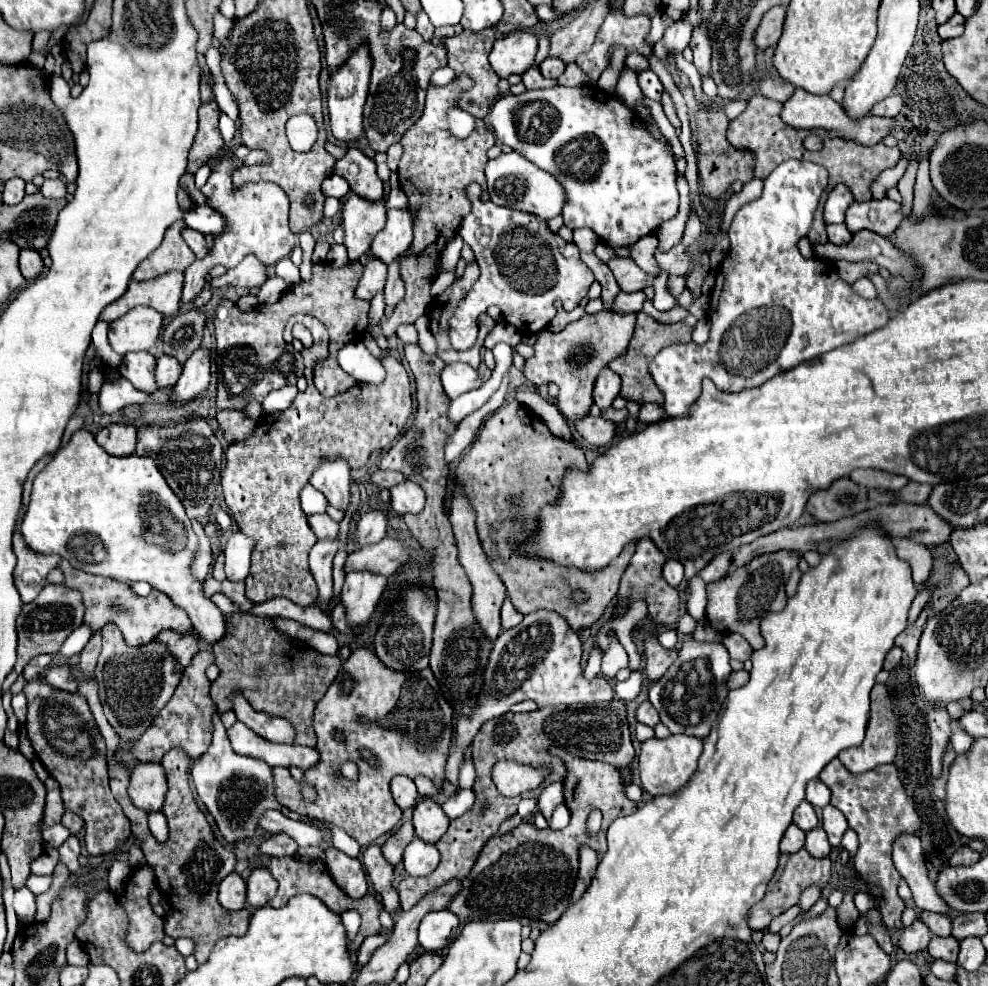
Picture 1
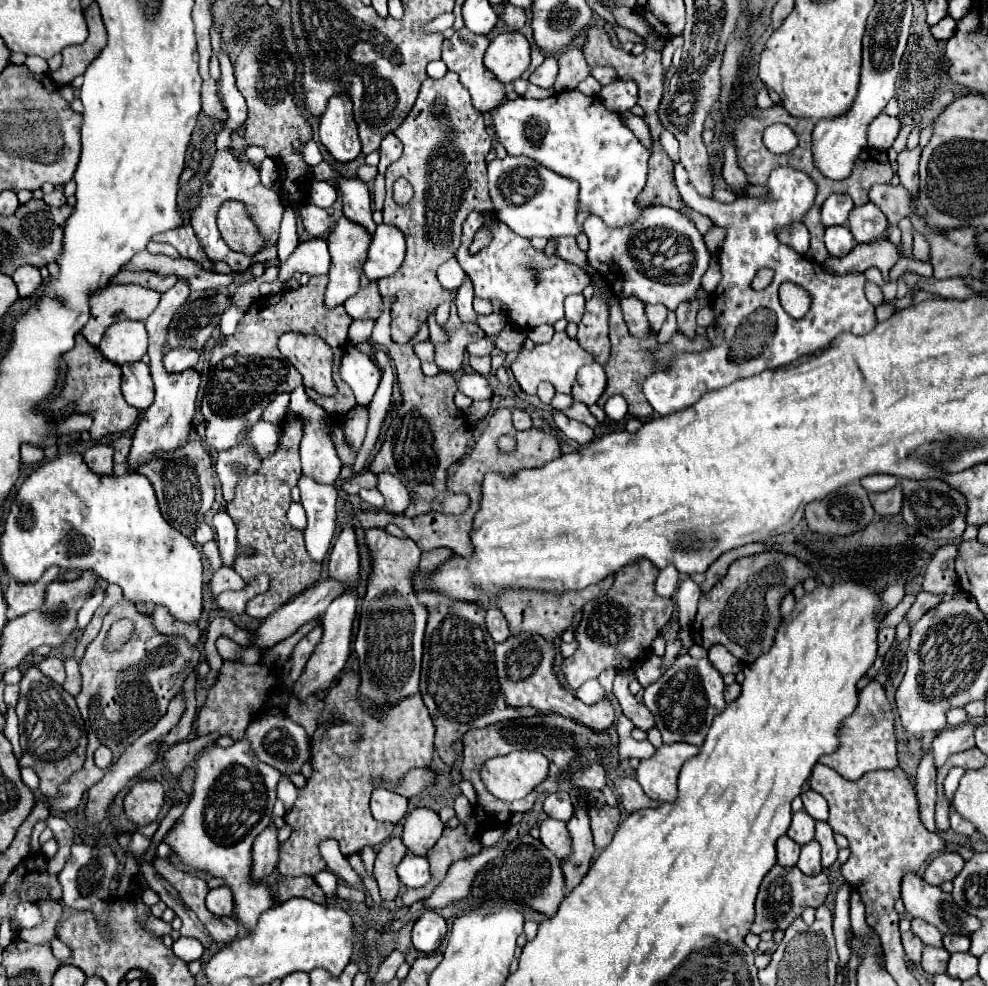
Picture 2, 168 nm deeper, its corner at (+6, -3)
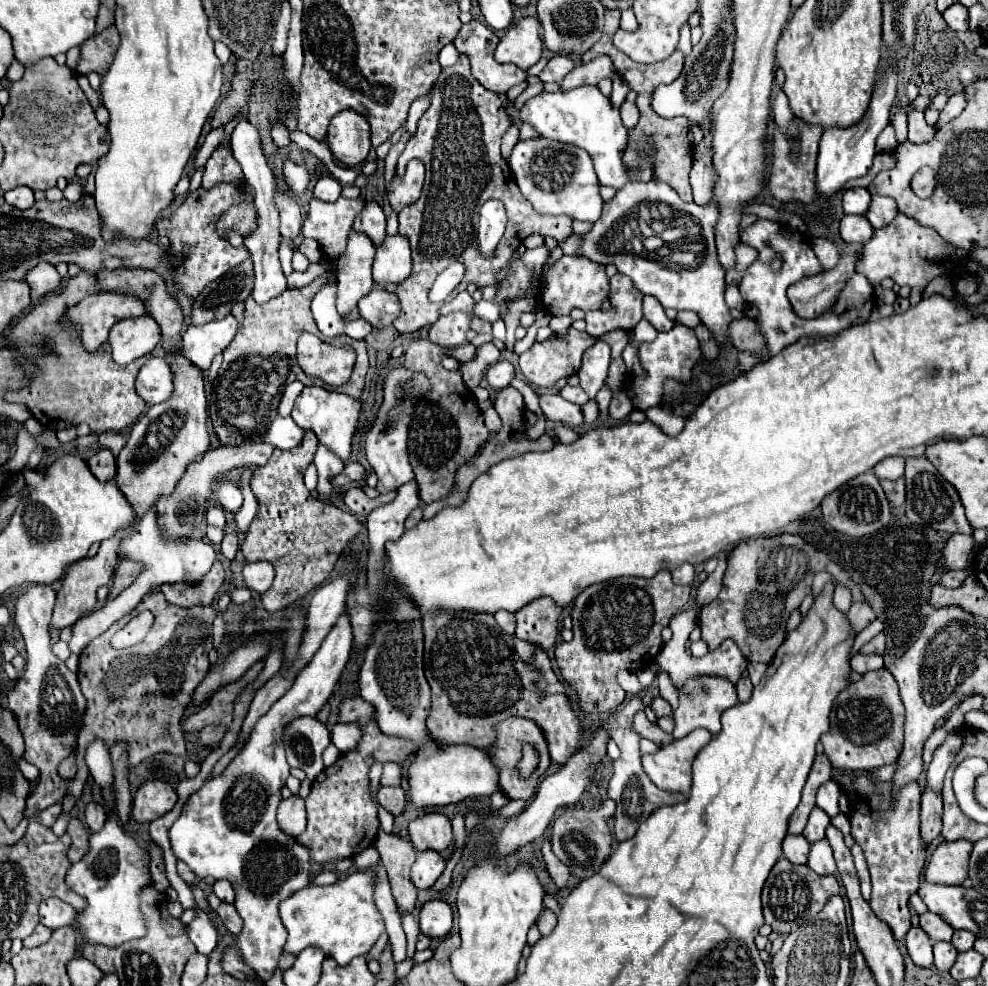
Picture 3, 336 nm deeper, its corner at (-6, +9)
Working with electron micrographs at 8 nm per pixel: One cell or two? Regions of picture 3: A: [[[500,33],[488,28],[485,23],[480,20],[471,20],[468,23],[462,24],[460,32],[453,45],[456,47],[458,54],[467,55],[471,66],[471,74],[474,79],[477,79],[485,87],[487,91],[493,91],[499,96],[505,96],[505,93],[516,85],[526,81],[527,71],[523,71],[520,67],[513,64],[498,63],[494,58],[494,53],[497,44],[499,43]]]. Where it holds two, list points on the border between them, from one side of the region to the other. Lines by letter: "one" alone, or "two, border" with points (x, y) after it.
A: one

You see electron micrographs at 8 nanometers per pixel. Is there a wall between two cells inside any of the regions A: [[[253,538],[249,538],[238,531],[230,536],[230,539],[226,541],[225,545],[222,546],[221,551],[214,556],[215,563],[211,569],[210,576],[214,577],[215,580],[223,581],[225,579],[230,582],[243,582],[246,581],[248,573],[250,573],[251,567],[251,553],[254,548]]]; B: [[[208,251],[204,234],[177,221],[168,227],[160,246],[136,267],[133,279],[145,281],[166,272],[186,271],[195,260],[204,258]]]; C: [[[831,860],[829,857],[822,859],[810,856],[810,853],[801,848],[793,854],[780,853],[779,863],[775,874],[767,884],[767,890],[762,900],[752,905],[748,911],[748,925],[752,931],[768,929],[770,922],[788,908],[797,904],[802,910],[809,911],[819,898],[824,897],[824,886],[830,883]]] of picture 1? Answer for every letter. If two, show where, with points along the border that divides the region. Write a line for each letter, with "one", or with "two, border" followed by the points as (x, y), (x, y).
A: two, border (221, 550), (224, 556), (224, 574), (226, 578)
B: two, border (186, 226), (181, 231), (181, 237), (196, 259)
C: two, border (823, 886), (818, 884), (807, 886), (800, 893), (797, 903)

